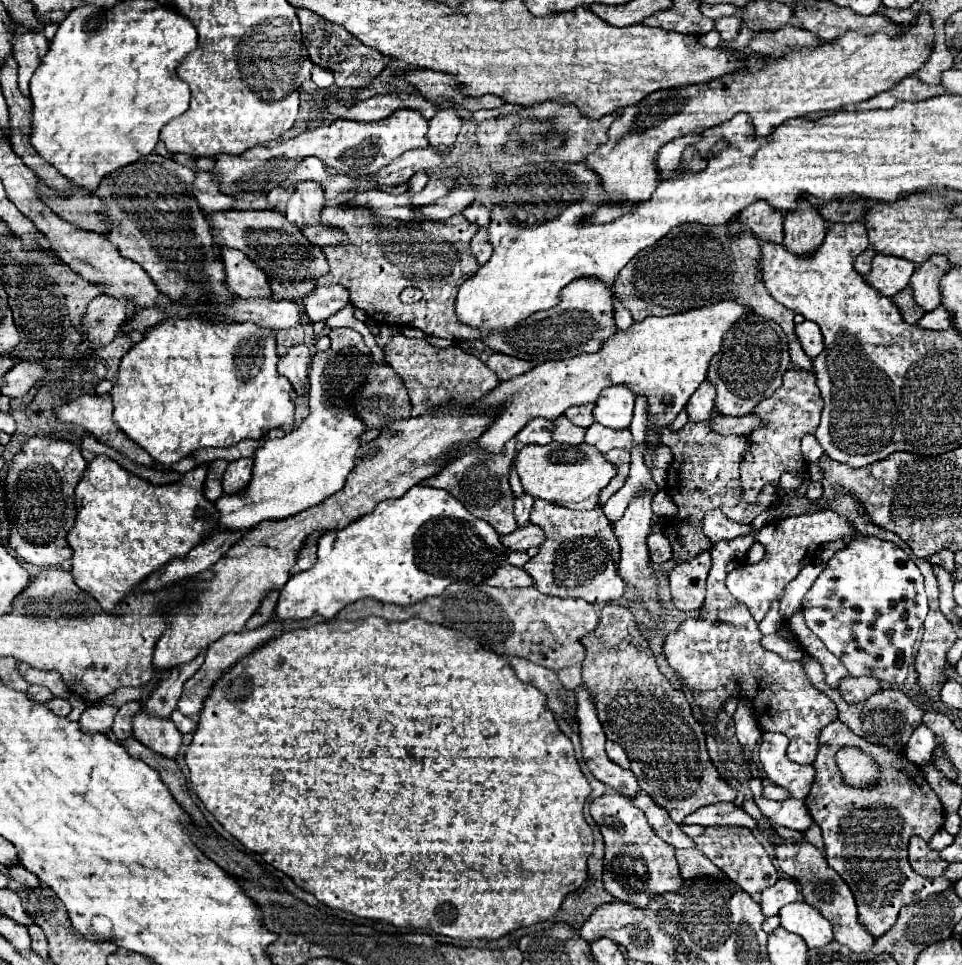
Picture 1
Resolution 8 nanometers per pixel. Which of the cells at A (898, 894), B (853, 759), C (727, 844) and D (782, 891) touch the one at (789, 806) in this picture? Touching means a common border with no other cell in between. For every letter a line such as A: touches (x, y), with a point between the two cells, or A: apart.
A: touches (809, 810)
B: apart
C: apart
D: apart

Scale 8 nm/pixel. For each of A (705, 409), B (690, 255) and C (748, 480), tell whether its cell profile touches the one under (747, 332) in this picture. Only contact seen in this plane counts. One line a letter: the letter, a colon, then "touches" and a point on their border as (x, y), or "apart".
A: touches (714, 393)
B: touches (781, 329)
C: touches (773, 392)

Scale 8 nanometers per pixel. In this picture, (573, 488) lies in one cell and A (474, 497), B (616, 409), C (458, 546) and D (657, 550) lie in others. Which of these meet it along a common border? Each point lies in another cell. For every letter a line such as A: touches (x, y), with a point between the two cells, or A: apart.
A: touches (515, 454)
B: apart
C: apart
D: apart

